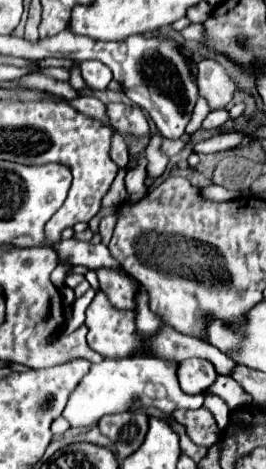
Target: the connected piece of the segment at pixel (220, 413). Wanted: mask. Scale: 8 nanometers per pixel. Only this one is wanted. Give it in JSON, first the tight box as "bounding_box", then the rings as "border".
{"bounding_box":[204,395,230,429],"border":[[[208,395],[204,407],[212,411],[212,415],[214,415],[214,419],[216,419],[216,423],[218,423],[220,429],[226,429],[226,427],[228,427],[228,419],[230,419],[228,411],[230,411],[230,409],[228,409],[228,405],[226,405],[220,397],[216,397],[216,395]]]}

